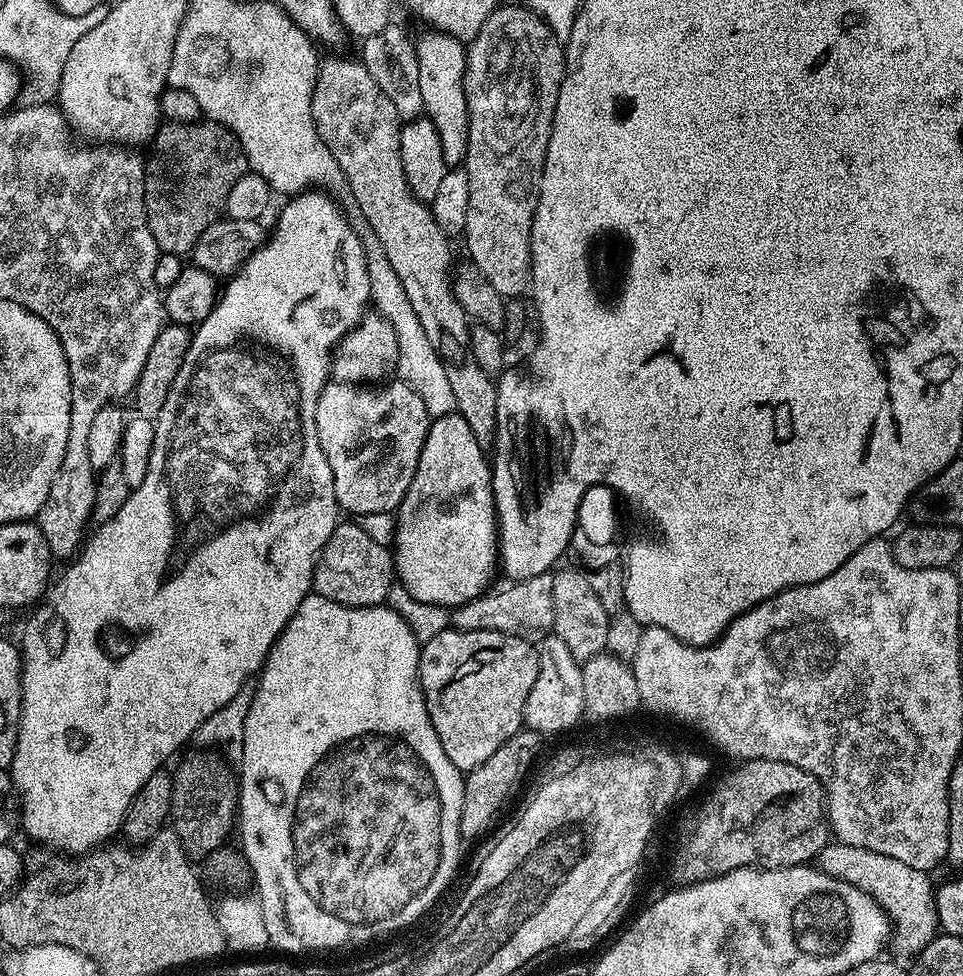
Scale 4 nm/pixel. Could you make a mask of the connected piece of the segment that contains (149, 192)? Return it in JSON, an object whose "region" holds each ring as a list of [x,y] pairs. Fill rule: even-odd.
{"region":[[[215,122],[161,123],[154,133],[151,148],[152,153],[146,156],[144,165],[144,205],[150,234],[154,234],[154,242],[161,253],[184,258],[191,253],[204,231],[215,220],[221,219],[226,198],[230,198],[230,190],[234,190],[234,182],[249,171],[248,159],[236,135]]]}

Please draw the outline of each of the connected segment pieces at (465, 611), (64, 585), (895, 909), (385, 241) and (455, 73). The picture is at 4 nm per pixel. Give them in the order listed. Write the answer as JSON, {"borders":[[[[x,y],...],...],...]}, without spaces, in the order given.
{"borders":[[[[547,571],[528,580],[521,580],[518,586],[513,588],[516,588],[513,592],[493,591],[451,609],[451,627],[458,632],[501,632],[533,642],[553,635],[556,626],[553,573]]],[[[309,190],[309,191],[306,191],[306,192],[301,192],[301,193],[299,193],[299,194],[297,194],[297,195],[295,195],[295,196],[293,196],[293,197],[291,197],[291,199],[289,199],[289,200],[288,200],[288,201],[287,201],[287,203],[285,203],[285,204],[288,204],[288,205],[286,205],[286,206],[285,206],[285,208],[284,208],[284,209],[282,209],[282,210],[281,210],[281,212],[280,212],[280,217],[278,217],[278,218],[277,218],[277,220],[276,220],[276,229],[274,229],[274,230],[273,230],[273,232],[272,232],[272,229],[271,229],[271,232],[270,232],[270,235],[269,235],[269,236],[268,236],[268,237],[267,237],[267,239],[265,239],[265,241],[264,241],[264,243],[263,243],[263,244],[261,244],[261,245],[260,245],[260,249],[258,249],[258,251],[256,251],[256,252],[255,252],[255,254],[254,254],[254,255],[252,255],[252,256],[251,256],[251,258],[249,258],[249,259],[248,259],[248,260],[245,260],[245,261],[244,261],[244,263],[243,263],[243,265],[242,265],[242,267],[241,267],[241,268],[240,268],[240,269],[239,269],[239,271],[237,271],[237,272],[236,272],[236,273],[235,273],[235,275],[233,275],[233,276],[232,276],[232,277],[231,277],[231,279],[229,279],[229,280],[228,280],[228,281],[227,281],[227,284],[228,284],[228,283],[229,283],[229,284],[228,284],[228,289],[226,289],[226,290],[225,290],[225,292],[224,292],[224,289],[223,289],[223,291],[221,291],[221,292],[220,292],[220,293],[219,293],[219,296],[218,296],[218,299],[217,299],[217,302],[216,302],[216,305],[215,305],[215,306],[214,306],[214,310],[213,310],[213,311],[212,311],[212,312],[211,312],[211,313],[210,313],[210,315],[208,315],[208,317],[207,317],[207,318],[206,318],[206,319],[204,319],[204,321],[202,321],[202,323],[201,323],[201,324],[197,324],[197,325],[195,325],[195,328],[194,328],[194,331],[193,331],[193,332],[192,332],[192,341],[191,341],[191,342],[190,342],[190,346],[189,346],[189,347],[188,347],[188,349],[187,349],[187,350],[186,350],[186,358],[185,358],[185,359],[184,359],[184,361],[183,361],[183,362],[182,362],[182,370],[178,370],[178,378],[174,378],[174,386],[173,386],[173,387],[172,387],[172,389],[171,389],[171,390],[170,390],[170,394],[166,394],[166,402],[162,402],[162,410],[161,410],[161,411],[160,411],[160,413],[158,413],[158,415],[156,415],[156,418],[155,418],[155,421],[154,421],[154,442],[153,442],[153,443],[152,443],[152,449],[151,449],[151,450],[150,450],[150,454],[149,454],[149,455],[148,455],[148,469],[147,469],[147,470],[146,470],[146,478],[142,478],[142,486],[138,486],[138,487],[137,487],[137,488],[133,488],[133,489],[131,489],[131,492],[130,492],[130,494],[129,494],[129,496],[128,496],[128,497],[127,497],[127,498],[126,498],[126,502],[125,502],[125,505],[124,505],[124,506],[122,506],[122,508],[121,508],[121,509],[120,509],[120,510],[118,510],[118,514],[115,514],[115,516],[114,516],[114,517],[112,517],[112,518],[110,518],[110,520],[109,520],[109,521],[107,521],[107,522],[106,522],[106,523],[104,523],[104,524],[102,524],[102,525],[99,525],[99,527],[97,527],[97,528],[96,528],[96,529],[95,529],[95,531],[96,531],[96,533],[94,533],[94,532],[95,532],[95,531],[93,531],[93,532],[92,532],[92,533],[91,533],[91,535],[89,535],[89,536],[88,536],[88,537],[87,537],[87,540],[86,540],[86,543],[85,543],[85,544],[84,544],[84,545],[83,545],[83,547],[81,547],[81,549],[80,549],[80,551],[79,551],[79,553],[78,553],[78,555],[77,555],[77,556],[76,556],[76,557],[75,557],[75,559],[73,559],[73,560],[72,560],[72,561],[71,561],[71,563],[69,563],[69,564],[68,564],[68,565],[67,565],[67,567],[68,567],[68,566],[69,566],[69,568],[68,568],[68,569],[66,569],[66,570],[65,570],[65,572],[64,572],[64,573],[62,573],[62,574],[61,574],[61,576],[60,576],[60,581],[58,581],[58,582],[57,582],[57,584],[56,584],[56,581],[55,581],[55,583],[53,583],[53,584],[52,584],[52,585],[51,585],[51,587],[49,587],[49,589],[48,589],[48,591],[47,591],[47,593],[46,593],[46,595],[45,595],[45,596],[44,596],[44,597],[43,597],[43,600],[42,600],[42,603],[41,603],[41,604],[40,604],[40,605],[39,605],[39,607],[37,607],[37,608],[36,608],[36,609],[35,609],[35,611],[36,611],[36,610],[37,610],[37,612],[36,612],[36,613],[34,613],[34,614],[33,614],[33,616],[32,616],[32,617],[30,617],[30,618],[29,618],[29,620],[28,620],[28,625],[26,625],[26,626],[25,626],[25,628],[24,628],[24,644],[23,644],[23,643],[22,643],[22,659],[23,659],[23,661],[24,661],[24,673],[23,673],[23,674],[22,674],[22,718],[21,718],[21,719],[20,719],[20,733],[19,733],[19,734],[18,734],[18,746],[17,746],[17,747],[16,747],[16,749],[15,749],[15,750],[14,750],[14,762],[13,762],[13,763],[12,763],[12,767],[11,767],[11,769],[10,769],[10,775],[11,775],[11,778],[12,778],[12,782],[13,782],[13,785],[14,785],[14,788],[15,788],[15,791],[16,791],[16,792],[17,792],[17,793],[18,793],[18,796],[19,796],[19,792],[20,792],[20,816],[19,816],[19,812],[18,812],[18,820],[19,820],[19,823],[20,823],[20,820],[21,820],[21,822],[22,822],[22,823],[24,823],[24,832],[25,832],[25,834],[26,834],[26,835],[28,835],[28,836],[29,836],[29,838],[30,838],[30,839],[32,839],[32,840],[36,840],[36,841],[32,841],[32,842],[35,842],[35,843],[36,843],[36,844],[37,844],[37,845],[40,845],[40,846],[43,846],[43,847],[45,847],[45,848],[51,848],[51,849],[53,849],[53,850],[55,850],[55,851],[57,851],[57,852],[59,852],[59,853],[61,853],[61,854],[87,854],[87,853],[89,853],[89,852],[91,852],[91,851],[93,851],[93,850],[95,850],[95,849],[97,849],[97,848],[99,848],[99,847],[101,847],[101,846],[103,846],[103,845],[105,845],[105,844],[107,844],[107,843],[109,843],[109,841],[111,841],[111,840],[112,840],[112,839],[113,839],[113,837],[115,837],[115,836],[112,836],[112,835],[114,835],[114,834],[115,834],[115,832],[117,832],[117,833],[119,833],[119,832],[120,832],[120,831],[121,831],[121,829],[123,829],[123,826],[124,826],[124,819],[125,819],[125,818],[126,818],[126,814],[127,814],[127,813],[128,813],[128,811],[129,811],[129,810],[130,810],[130,806],[131,806],[131,805],[132,805],[132,803],[133,803],[133,802],[134,802],[134,798],[135,798],[135,797],[136,797],[136,795],[137,795],[137,794],[138,794],[138,790],[142,790],[142,786],[143,786],[143,785],[144,785],[144,783],[145,783],[145,782],[146,782],[146,778],[150,778],[150,774],[154,774],[154,773],[155,773],[155,772],[159,772],[159,771],[161,771],[161,769],[163,769],[163,768],[164,768],[164,767],[165,767],[165,765],[164,765],[164,763],[166,763],[166,762],[167,762],[167,760],[168,760],[168,759],[170,759],[170,758],[171,758],[171,756],[172,756],[172,755],[174,755],[174,754],[175,754],[175,752],[176,752],[176,751],[178,751],[178,750],[179,750],[179,748],[180,748],[180,747],[182,747],[182,746],[183,746],[183,744],[184,744],[184,743],[186,743],[186,742],[187,742],[187,744],[188,744],[188,743],[189,743],[189,741],[191,741],[191,740],[192,740],[192,739],[193,739],[193,736],[194,736],[194,734],[195,734],[195,732],[196,732],[196,731],[197,731],[197,730],[198,730],[198,729],[199,729],[199,728],[200,728],[200,727],[201,727],[201,726],[202,726],[202,724],[203,724],[203,723],[204,723],[204,722],[206,722],[206,720],[207,720],[207,719],[208,719],[208,718],[210,718],[210,716],[211,716],[211,715],[212,715],[212,714],[214,714],[214,713],[215,713],[215,712],[218,712],[218,711],[220,711],[220,710],[222,710],[222,708],[223,708],[223,707],[224,707],[224,706],[226,706],[226,704],[227,704],[227,703],[228,703],[228,702],[230,702],[230,700],[231,700],[231,699],[232,699],[232,698],[234,698],[234,697],[235,697],[235,696],[236,696],[236,695],[237,695],[237,694],[238,694],[238,692],[239,692],[239,691],[240,691],[240,690],[242,690],[242,688],[243,688],[243,686],[244,686],[244,684],[246,684],[246,683],[249,683],[249,680],[250,680],[250,678],[252,678],[252,677],[255,677],[255,676],[256,676],[256,675],[257,675],[257,673],[259,673],[259,671],[260,671],[260,669],[261,669],[261,668],[263,668],[263,666],[264,666],[264,659],[266,659],[266,658],[267,658],[267,657],[268,657],[268,655],[269,655],[269,654],[270,654],[270,650],[271,650],[271,649],[272,649],[272,647],[273,647],[273,646],[274,646],[274,642],[275,642],[275,641],[276,641],[276,639],[277,639],[277,638],[278,638],[278,637],[280,637],[280,635],[281,635],[281,634],[282,634],[282,630],[283,630],[283,629],[284,629],[284,627],[286,627],[286,625],[287,625],[287,624],[288,624],[288,623],[289,623],[289,622],[290,622],[290,618],[294,618],[294,612],[295,612],[295,611],[296,611],[296,610],[298,610],[298,606],[302,606],[302,602],[303,602],[303,601],[304,601],[304,599],[305,599],[305,598],[307,598],[307,597],[308,597],[308,595],[310,595],[310,593],[311,593],[311,592],[312,592],[312,591],[313,591],[313,587],[312,587],[312,575],[313,575],[313,574],[314,574],[314,570],[315,570],[315,569],[316,569],[316,560],[317,560],[317,559],[318,559],[318,557],[319,557],[319,556],[320,556],[320,551],[322,551],[322,549],[323,549],[323,548],[324,548],[324,547],[325,547],[325,546],[326,546],[326,542],[327,542],[327,541],[328,541],[328,539],[329,539],[329,538],[330,538],[330,534],[334,534],[334,530],[335,530],[335,529],[336,529],[336,526],[337,526],[337,523],[338,523],[338,521],[339,521],[339,520],[340,520],[340,519],[341,519],[341,516],[342,516],[342,509],[341,509],[341,507],[340,507],[340,505],[339,505],[339,504],[337,504],[337,503],[336,503],[336,495],[335,495],[335,494],[334,494],[334,474],[330,474],[330,462],[326,462],[326,454],[322,454],[322,446],[321,446],[321,445],[320,445],[320,443],[319,443],[319,442],[318,442],[318,430],[317,430],[317,429],[316,429],[316,403],[317,403],[317,402],[318,402],[318,398],[319,398],[319,397],[320,397],[320,395],[321,395],[321,394],[322,394],[322,390],[323,390],[323,389],[324,389],[324,386],[325,386],[325,384],[327,384],[327,383],[329,383],[329,380],[330,380],[330,350],[332,350],[332,349],[335,349],[335,347],[336,347],[336,345],[337,345],[337,344],[339,344],[339,343],[340,343],[340,341],[341,341],[341,340],[343,340],[343,339],[344,339],[344,337],[345,337],[345,336],[347,336],[347,335],[348,335],[348,333],[349,333],[349,332],[351,332],[351,331],[352,331],[352,329],[354,329],[354,328],[357,328],[357,327],[358,327],[358,326],[359,326],[359,324],[360,324],[360,322],[361,322],[361,320],[363,320],[363,319],[364,319],[364,317],[365,317],[365,315],[366,315],[366,309],[364,309],[364,307],[366,307],[366,306],[367,306],[367,307],[369,307],[369,304],[370,304],[370,301],[371,301],[371,298],[372,298],[372,295],[371,295],[371,294],[370,294],[370,274],[366,274],[366,254],[365,254],[365,253],[364,253],[364,247],[363,247],[363,246],[362,246],[362,242],[361,242],[361,241],[360,241],[360,239],[359,239],[359,238],[358,238],[358,234],[354,234],[354,230],[353,230],[353,229],[352,229],[352,227],[351,227],[351,226],[349,226],[349,224],[348,224],[348,220],[347,220],[347,219],[346,219],[346,217],[344,217],[344,213],[343,213],[343,212],[341,212],[341,211],[340,211],[340,205],[339,205],[339,203],[337,203],[337,201],[335,201],[335,200],[333,200],[333,199],[332,199],[332,197],[331,197],[331,196],[329,196],[329,195],[327,195],[327,194],[325,194],[325,193],[324,193],[324,192],[323,192],[323,191],[320,191],[320,190]]],[[[829,842],[820,851],[818,867],[827,876],[853,884],[858,890],[867,892],[876,899],[890,925],[890,944],[904,956],[919,956],[929,942],[938,935],[936,923],[936,893],[934,883],[923,868],[906,866],[898,858],[886,858],[886,854],[874,854],[858,846]]],[[[332,56],[329,60],[321,59],[316,69],[316,85],[312,95],[312,117],[316,123],[322,142],[334,154],[338,166],[342,166],[342,174],[346,174],[346,182],[374,234],[378,234],[378,242],[382,242],[382,250],[386,250],[386,258],[390,258],[390,266],[394,266],[394,274],[398,274],[398,282],[406,290],[406,298],[410,298],[410,306],[418,318],[426,338],[430,338],[430,346],[438,354],[442,366],[446,370],[446,378],[450,382],[450,391],[454,394],[455,411],[466,418],[466,426],[474,438],[478,438],[478,446],[488,450],[496,443],[496,384],[493,377],[487,376],[478,366],[474,354],[470,350],[470,321],[464,313],[463,306],[452,289],[450,268],[452,252],[448,249],[449,237],[434,222],[431,207],[419,200],[410,190],[406,182],[406,174],[402,170],[402,150],[400,149],[400,129],[402,121],[394,110],[390,98],[378,90],[378,82],[370,78],[370,70],[359,59],[343,60],[340,56]]],[[[424,30],[419,37],[415,37],[414,45],[418,58],[418,87],[422,89],[423,115],[430,122],[434,122],[434,130],[438,130],[438,142],[442,142],[442,158],[449,166],[463,165],[468,153],[468,103],[464,89],[464,75],[468,65],[468,53],[465,41],[454,38],[445,32]]]]}

